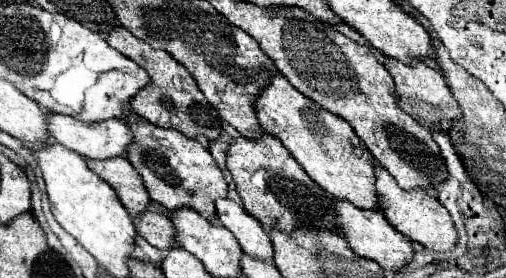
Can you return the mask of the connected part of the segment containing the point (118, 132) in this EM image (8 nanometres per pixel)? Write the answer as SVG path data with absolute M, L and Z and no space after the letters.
M50 114L48 116L48 132L50 132L52 142L62 144L68 150L74 150L76 154L80 154L88 160L108 160L108 158L116 158L116 156L126 156L126 150L134 140L134 136L124 120L80 122L70 116L64 116L64 114Z

